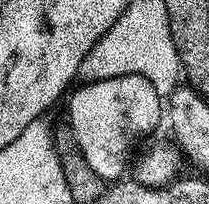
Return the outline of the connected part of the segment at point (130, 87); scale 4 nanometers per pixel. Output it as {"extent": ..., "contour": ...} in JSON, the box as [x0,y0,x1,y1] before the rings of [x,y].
{"extent":[68,76,163,182],"contour":[[[117,76],[107,80],[92,80],[78,87],[68,96],[69,135],[78,143],[78,149],[84,154],[88,166],[96,170],[98,177],[113,182],[125,173],[122,172],[125,168],[127,171],[134,143],[141,136],[148,135],[161,120],[163,123],[163,97],[149,76]]]}

